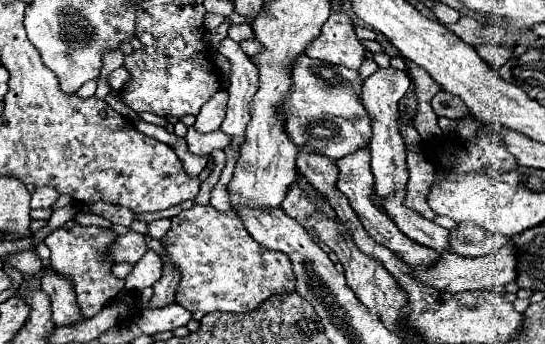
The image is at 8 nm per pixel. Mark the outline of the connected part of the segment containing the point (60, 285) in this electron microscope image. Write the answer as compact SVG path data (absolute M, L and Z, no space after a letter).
M47 267L45 275L41 279L41 289L51 297L53 321L57 327L75 325L75 323L85 321L79 315L79 307L75 303L75 289L69 279L57 275L51 267Z

